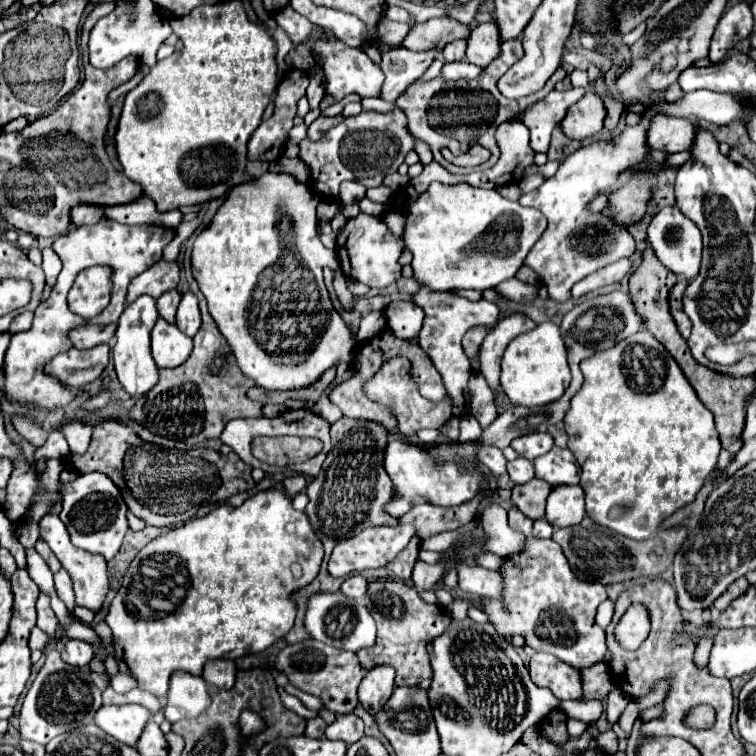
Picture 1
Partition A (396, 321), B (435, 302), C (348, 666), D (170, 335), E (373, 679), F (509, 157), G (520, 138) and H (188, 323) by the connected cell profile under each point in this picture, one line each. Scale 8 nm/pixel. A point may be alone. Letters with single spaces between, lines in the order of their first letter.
A
B
C
D
E
F G
H

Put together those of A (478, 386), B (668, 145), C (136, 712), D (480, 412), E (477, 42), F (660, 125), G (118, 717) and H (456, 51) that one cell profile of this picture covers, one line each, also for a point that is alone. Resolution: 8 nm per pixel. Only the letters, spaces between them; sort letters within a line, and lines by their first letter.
A D
B F
C G
E
H

